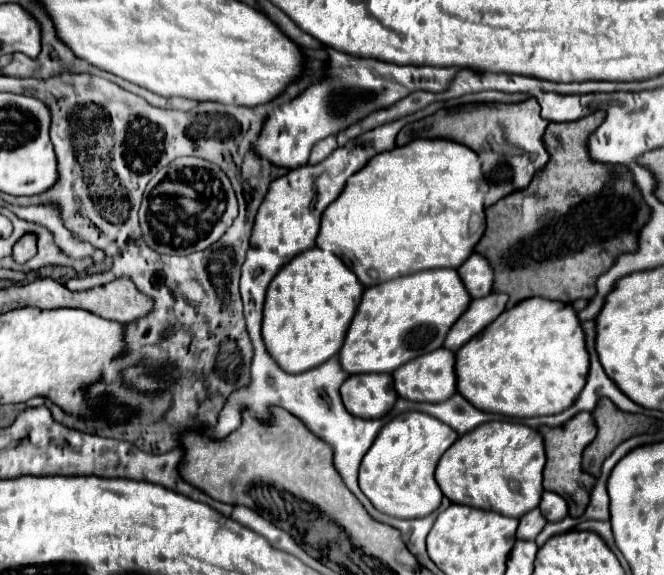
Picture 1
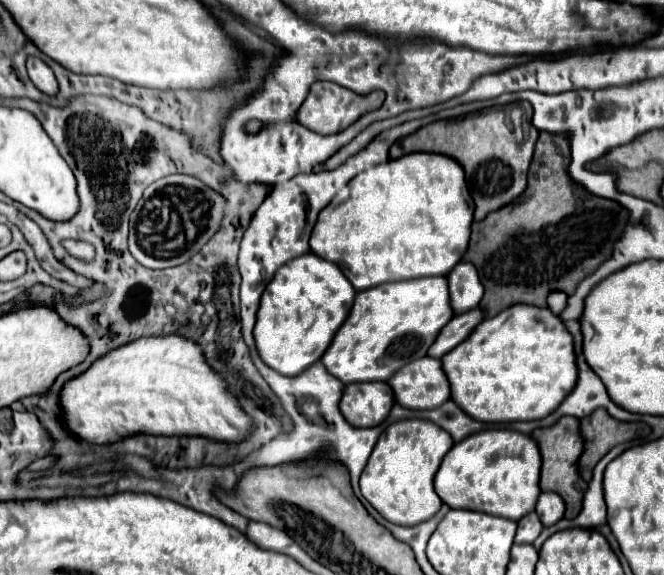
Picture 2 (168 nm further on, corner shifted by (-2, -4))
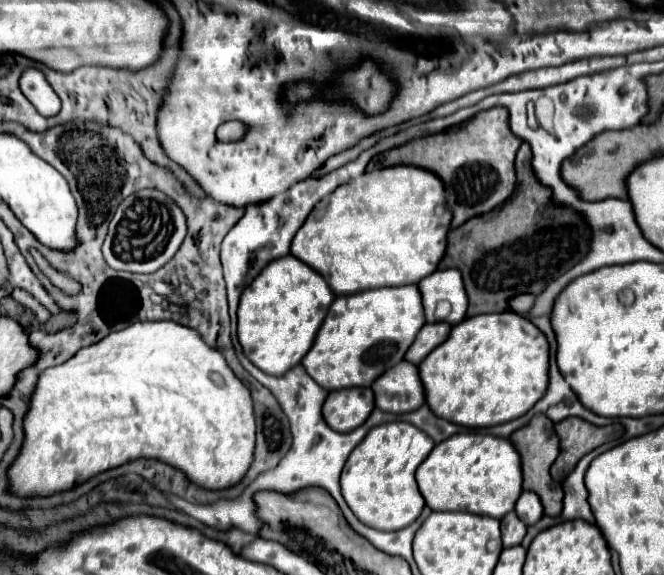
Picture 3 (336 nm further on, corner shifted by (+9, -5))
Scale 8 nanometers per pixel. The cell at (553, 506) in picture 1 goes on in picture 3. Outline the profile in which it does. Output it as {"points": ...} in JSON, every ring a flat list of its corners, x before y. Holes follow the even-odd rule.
{"points":[[522,491,520,493,514,511,520,517,520,521,524,521,526,525,534,525,544,515,544,509,542,509,542,503,540,503,538,495,532,493,532,491]]}

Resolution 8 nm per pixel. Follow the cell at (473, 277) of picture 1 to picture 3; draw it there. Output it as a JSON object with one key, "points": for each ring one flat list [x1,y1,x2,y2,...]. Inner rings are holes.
{"points":[[444,269,444,271,434,271,432,275,424,277,418,283,422,303,424,303,424,317,426,323,434,323,434,309,438,301,448,301,452,305,450,315,446,317,446,323,456,325,466,317,466,307,468,307,468,297,464,293,464,283,460,277,458,269]]}

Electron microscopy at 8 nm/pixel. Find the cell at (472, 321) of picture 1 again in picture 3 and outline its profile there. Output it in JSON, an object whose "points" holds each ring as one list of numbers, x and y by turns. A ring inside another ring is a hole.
{"points":[[432,323,432,325,424,325,420,329,420,333,416,335,416,341,410,345,408,353,404,355,406,361,420,365,420,361,434,349,438,347,450,333,450,325,448,323]]}

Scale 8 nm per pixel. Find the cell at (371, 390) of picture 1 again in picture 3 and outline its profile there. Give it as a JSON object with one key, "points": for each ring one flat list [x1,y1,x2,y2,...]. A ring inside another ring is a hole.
{"points":[[370,387,340,389,328,393,322,407,322,417,330,429,338,433,348,433,360,427,372,413,372,409,374,409,374,397]]}

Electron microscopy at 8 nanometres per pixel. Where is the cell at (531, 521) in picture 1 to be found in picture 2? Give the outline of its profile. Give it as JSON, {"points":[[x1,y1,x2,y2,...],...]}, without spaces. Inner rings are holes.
{"points":[[529,512,527,516,523,516,519,522,519,528,517,528,517,536,515,536,515,544,533,544,535,538,541,534,543,530,543,524,537,516,537,512]]}

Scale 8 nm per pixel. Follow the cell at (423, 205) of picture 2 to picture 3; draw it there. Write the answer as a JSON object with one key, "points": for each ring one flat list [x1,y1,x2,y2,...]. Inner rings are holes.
{"points":[[376,169,340,185,328,199,314,207,292,239,290,253,320,273,336,295,350,295,376,287,410,285,436,271,446,251,446,233,452,213,444,203,444,185,424,169]]}

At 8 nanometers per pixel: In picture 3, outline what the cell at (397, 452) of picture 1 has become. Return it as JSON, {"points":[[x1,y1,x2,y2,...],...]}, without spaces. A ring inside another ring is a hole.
{"points":[[396,421,370,429,350,453,340,475,342,497,352,513,364,525,384,531,396,531,416,521,424,507,424,499,418,491,414,473,416,467,428,457,432,447,432,439,408,423]]}

